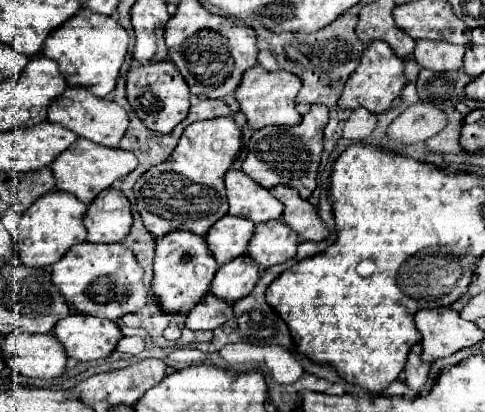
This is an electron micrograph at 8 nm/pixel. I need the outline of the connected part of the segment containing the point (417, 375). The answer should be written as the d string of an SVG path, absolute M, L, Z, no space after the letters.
M416 343L416 347L410 349L408 361L406 361L406 367L404 367L404 381L406 381L406 385L418 393L424 387L426 379L428 379L428 369L430 369L430 365L422 363L422 359L420 359L420 345Z

